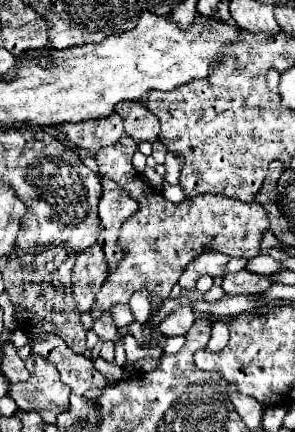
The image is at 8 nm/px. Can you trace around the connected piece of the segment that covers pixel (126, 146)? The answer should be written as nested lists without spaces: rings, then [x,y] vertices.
[[[123,135],[115,145],[105,147],[95,155],[99,173],[121,185],[139,203],[139,211],[121,227],[119,247],[125,251],[125,255],[117,271],[107,277],[105,285],[95,297],[95,303],[99,307],[91,311],[93,321],[97,321],[101,313],[111,313],[113,305],[129,303],[129,297],[137,289],[149,289],[151,297],[167,299],[171,287],[179,281],[181,269],[185,269],[185,265],[197,255],[205,253],[205,249],[247,259],[261,255],[257,253],[257,245],[261,243],[261,233],[269,231],[267,211],[257,201],[241,203],[221,195],[197,195],[183,199],[181,203],[167,201],[161,193],[147,187],[141,173],[133,169],[131,157],[135,151],[137,143],[133,143],[129,135]]]

